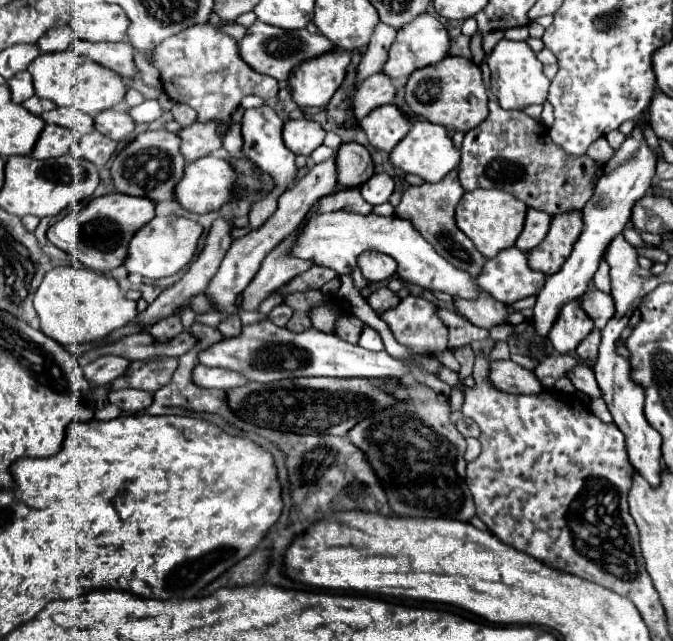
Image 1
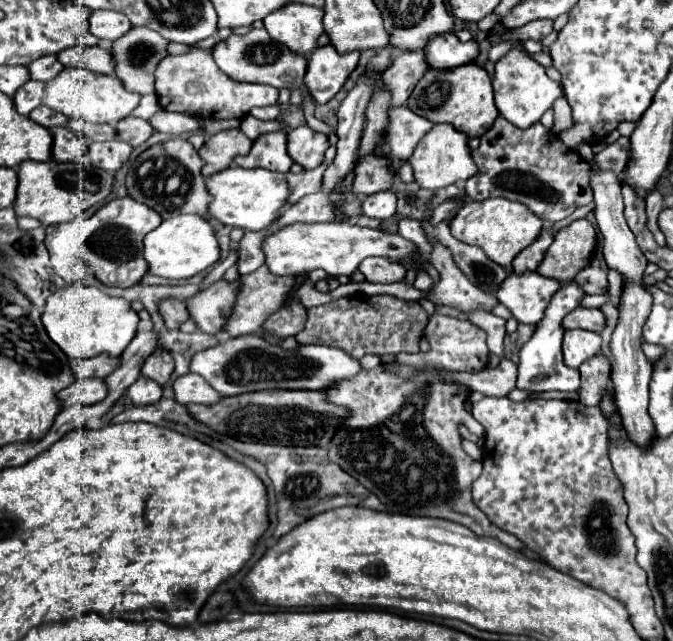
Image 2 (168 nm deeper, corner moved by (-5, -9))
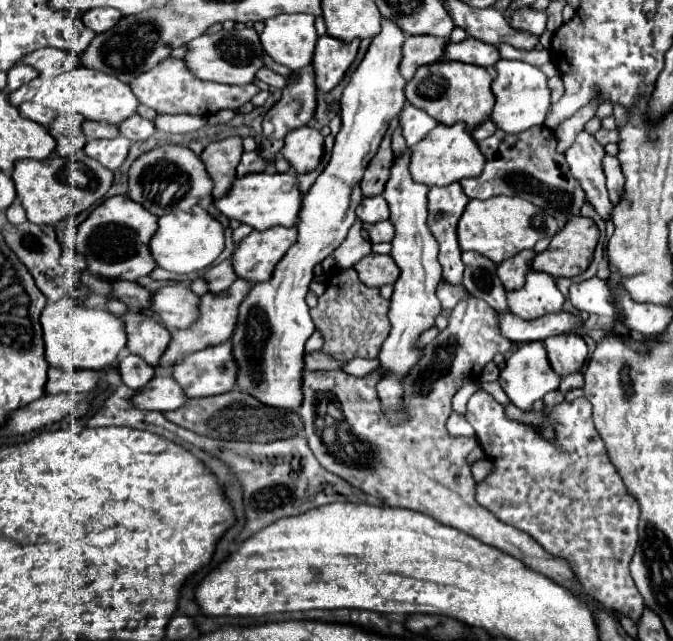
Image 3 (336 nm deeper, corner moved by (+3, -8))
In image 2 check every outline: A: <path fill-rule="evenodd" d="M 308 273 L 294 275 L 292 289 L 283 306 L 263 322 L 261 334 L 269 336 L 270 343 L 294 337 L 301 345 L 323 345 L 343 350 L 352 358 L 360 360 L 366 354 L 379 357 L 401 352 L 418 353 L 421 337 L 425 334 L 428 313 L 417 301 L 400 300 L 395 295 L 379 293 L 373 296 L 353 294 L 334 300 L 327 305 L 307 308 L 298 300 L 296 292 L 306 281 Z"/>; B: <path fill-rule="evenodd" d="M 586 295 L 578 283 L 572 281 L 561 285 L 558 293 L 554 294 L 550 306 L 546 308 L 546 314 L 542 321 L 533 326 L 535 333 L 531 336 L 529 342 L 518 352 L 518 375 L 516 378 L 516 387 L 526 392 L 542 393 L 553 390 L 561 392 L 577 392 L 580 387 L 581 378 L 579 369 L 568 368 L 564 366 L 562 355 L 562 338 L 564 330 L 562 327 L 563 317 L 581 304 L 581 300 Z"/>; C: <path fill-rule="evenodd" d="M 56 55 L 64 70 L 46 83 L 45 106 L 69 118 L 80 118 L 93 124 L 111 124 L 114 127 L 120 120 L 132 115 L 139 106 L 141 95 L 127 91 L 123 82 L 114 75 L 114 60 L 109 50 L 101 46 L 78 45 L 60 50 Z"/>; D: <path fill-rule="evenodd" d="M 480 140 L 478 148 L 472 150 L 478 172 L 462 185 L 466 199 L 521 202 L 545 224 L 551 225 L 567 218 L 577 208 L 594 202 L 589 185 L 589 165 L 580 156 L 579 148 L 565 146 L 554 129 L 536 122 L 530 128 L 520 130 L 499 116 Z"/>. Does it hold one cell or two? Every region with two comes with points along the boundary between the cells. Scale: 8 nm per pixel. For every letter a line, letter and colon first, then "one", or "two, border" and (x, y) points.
A: two, border (308, 309), (306, 311), (305, 325), (294, 337)
B: one
C: two, border (64, 68), (83, 68), (96, 73), (113, 75)
D: one

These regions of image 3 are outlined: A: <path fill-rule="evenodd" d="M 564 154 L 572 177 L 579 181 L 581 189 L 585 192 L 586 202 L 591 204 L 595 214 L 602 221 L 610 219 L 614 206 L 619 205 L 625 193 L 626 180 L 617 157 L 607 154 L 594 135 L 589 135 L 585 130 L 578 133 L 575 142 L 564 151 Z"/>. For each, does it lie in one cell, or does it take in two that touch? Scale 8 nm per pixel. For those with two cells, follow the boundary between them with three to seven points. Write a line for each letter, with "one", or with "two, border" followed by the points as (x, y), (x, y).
A: two, border (607, 154), (602, 159), (603, 176), (608, 197), (614, 205)

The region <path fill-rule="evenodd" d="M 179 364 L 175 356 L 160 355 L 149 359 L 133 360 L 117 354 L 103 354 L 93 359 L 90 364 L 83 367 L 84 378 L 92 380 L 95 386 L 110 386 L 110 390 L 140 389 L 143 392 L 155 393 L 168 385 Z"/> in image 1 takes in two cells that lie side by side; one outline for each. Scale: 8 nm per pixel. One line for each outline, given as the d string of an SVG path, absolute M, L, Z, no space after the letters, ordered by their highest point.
M103 354L83 367L84 378L92 380L95 386L111 386L114 379L126 374L133 359L117 354Z
M168 355L133 360L126 374L114 379L109 388L112 391L140 389L153 394L170 383L178 364L179 358Z

